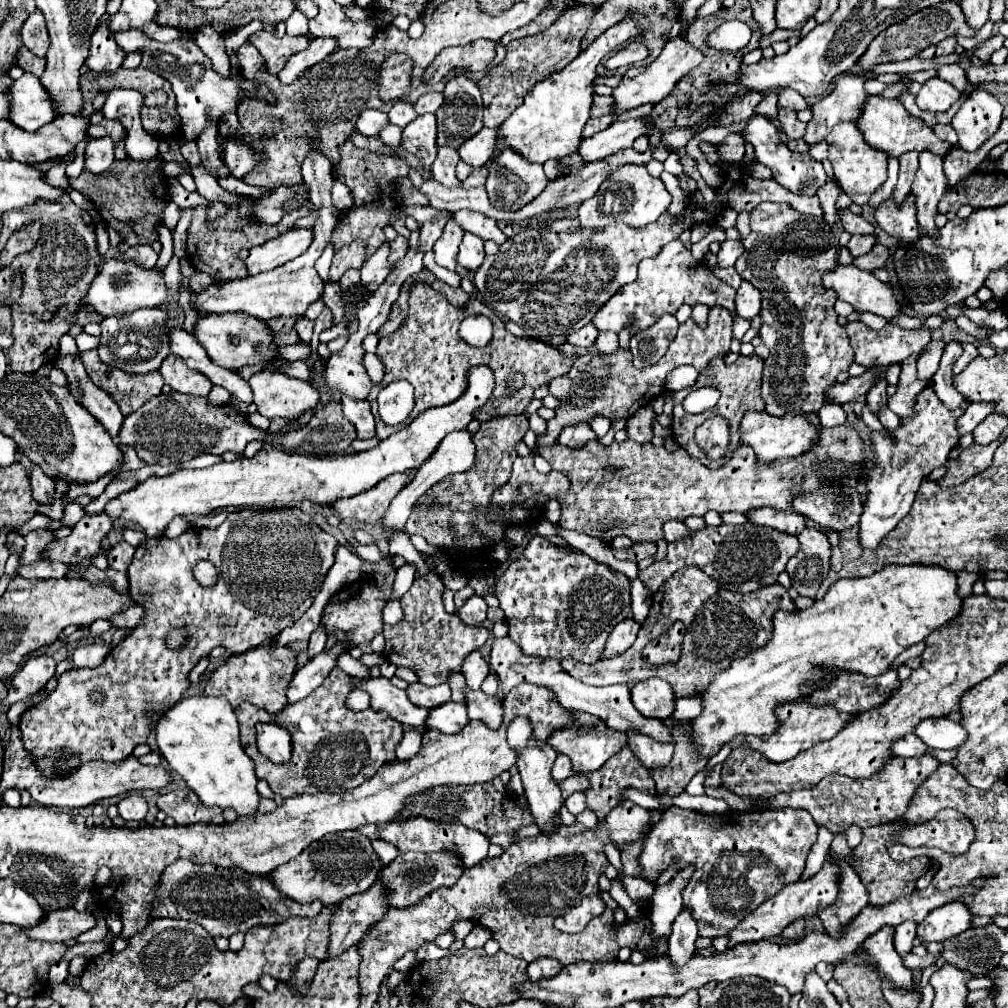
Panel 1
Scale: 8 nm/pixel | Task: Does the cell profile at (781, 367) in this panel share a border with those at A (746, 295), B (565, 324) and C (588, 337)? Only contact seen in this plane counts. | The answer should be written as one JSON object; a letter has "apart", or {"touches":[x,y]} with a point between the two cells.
{"A":{"touches":[757,290]},"B":{"touches":[789,206]},"C":"apart"}

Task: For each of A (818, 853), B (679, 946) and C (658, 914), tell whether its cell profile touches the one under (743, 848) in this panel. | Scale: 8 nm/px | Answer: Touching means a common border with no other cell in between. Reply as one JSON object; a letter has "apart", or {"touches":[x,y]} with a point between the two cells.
{"A":{"touches":[808,852]},"B":{"touches":[694,919]},"C":{"touches":[682,896]}}

